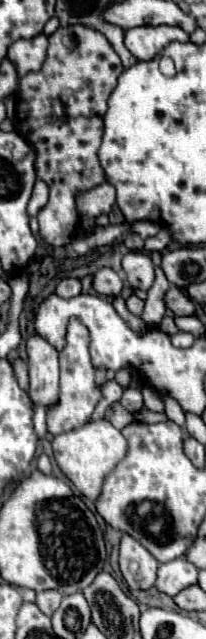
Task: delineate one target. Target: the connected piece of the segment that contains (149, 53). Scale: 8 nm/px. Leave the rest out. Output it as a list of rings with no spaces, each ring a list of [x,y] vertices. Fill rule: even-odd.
[[[139,26],[127,30],[125,34],[125,44],[137,56],[137,60],[153,60],[161,48],[175,40],[189,42],[189,34],[177,26]]]

